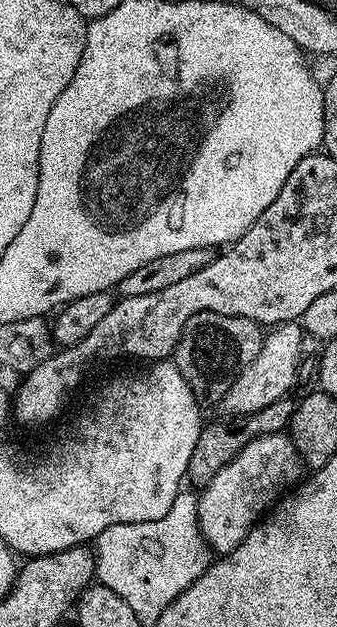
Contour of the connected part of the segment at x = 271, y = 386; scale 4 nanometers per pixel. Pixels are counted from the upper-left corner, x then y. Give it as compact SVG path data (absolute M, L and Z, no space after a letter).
M282 323L270 328L264 334L259 355L243 367L243 371L231 383L227 395L221 398L220 408L226 409L226 414L242 417L248 413L261 411L270 403L275 403L279 399L290 396L294 391L293 387L298 384L298 373L303 360L301 343L303 340L303 330L297 323Z

